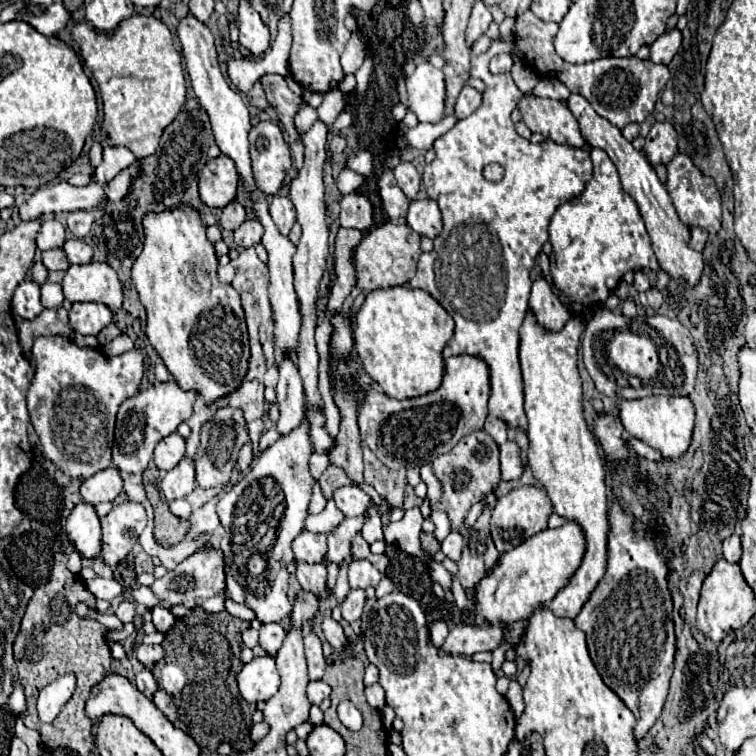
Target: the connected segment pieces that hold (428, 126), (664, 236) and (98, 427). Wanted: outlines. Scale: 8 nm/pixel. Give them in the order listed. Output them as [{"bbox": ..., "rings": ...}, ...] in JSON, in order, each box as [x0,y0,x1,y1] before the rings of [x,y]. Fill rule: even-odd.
[{"bbox":[404,113,458,151],"rings":[[[454,113],[444,117],[444,121],[432,125],[432,123],[418,123],[414,129],[410,129],[404,137],[404,141],[418,149],[418,151],[428,151],[432,147],[432,141],[440,135],[444,135],[444,131],[448,131],[458,119],[454,116]]]},{"bbox":[566,93,704,283],"rings":[[[570,93],[570,97],[566,99],[568,109],[572,111],[572,115],[578,119],[580,123],[580,131],[582,137],[592,145],[592,147],[600,147],[608,153],[608,157],[612,159],[612,163],[616,165],[618,173],[620,173],[620,181],[622,181],[622,189],[636,201],[638,211],[644,219],[648,237],[652,241],[652,249],[658,257],[660,267],[672,275],[672,277],[682,277],[688,279],[688,283],[696,283],[696,279],[700,279],[700,271],[704,269],[704,259],[698,251],[692,251],[688,247],[688,229],[682,225],[682,221],[676,215],[676,209],[672,205],[672,199],[666,191],[666,187],[660,183],[660,179],[656,177],[656,171],[650,167],[648,159],[644,157],[642,151],[636,151],[632,147],[630,141],[626,141],[620,133],[620,129],[616,125],[612,125],[608,119],[600,117],[592,105],[578,93]]]},{"bbox":[26,335,144,479],"rings":[[[48,335],[34,341],[32,361],[36,373],[26,397],[42,453],[68,477],[88,479],[110,465],[116,411],[124,399],[136,395],[144,373],[144,357],[138,349],[108,357],[100,349],[82,349],[68,337]]]}]

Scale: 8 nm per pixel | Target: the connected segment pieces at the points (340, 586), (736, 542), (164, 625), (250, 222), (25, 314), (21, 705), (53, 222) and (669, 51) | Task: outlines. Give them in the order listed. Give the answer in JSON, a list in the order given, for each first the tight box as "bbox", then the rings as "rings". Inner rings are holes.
[{"bbox":[334,563,350,601],"rings":[[[346,563],[340,567],[340,575],[338,575],[338,581],[336,581],[336,587],[334,587],[334,597],[336,601],[342,601],[346,595],[348,595],[350,587],[348,587],[348,575],[346,575]]]},{"bbox":[722,535,740,563],"rings":[[[732,535],[728,539],[724,539],[722,543],[722,549],[724,549],[724,559],[730,561],[730,563],[738,563],[740,561],[740,537],[738,535]]]},{"bbox":[151,607,176,632],"rings":[[[154,607],[151,610],[152,622],[158,631],[168,632],[176,622],[176,618],[169,609]]]},{"bbox":[234,219,262,249],"rings":[[[246,219],[236,231],[234,231],[234,243],[242,249],[248,249],[248,247],[254,247],[260,243],[262,239],[262,225],[256,221],[256,219]]]},{"bbox":[12,281,42,319],"rings":[[[22,281],[12,297],[12,311],[22,319],[34,319],[42,313],[40,303],[40,287],[34,281]]]},{"bbox":[8,687,26,715],"rings":[[[16,687],[16,689],[14,689],[14,693],[12,693],[12,695],[10,695],[10,699],[8,699],[8,711],[10,711],[12,715],[20,715],[24,709],[26,709],[24,693],[22,693],[22,689],[20,689],[20,687]]]},{"bbox":[36,219,66,251],"rings":[[[46,219],[42,221],[42,229],[38,231],[36,245],[40,251],[48,251],[54,247],[62,247],[66,239],[66,229],[58,219]]]},{"bbox":[650,27,682,65],"rings":[[[674,27],[670,31],[664,31],[662,35],[658,35],[658,39],[650,45],[650,59],[654,63],[664,63],[668,65],[672,61],[672,57],[676,55],[676,51],[680,49],[682,43],[682,33]]]}]

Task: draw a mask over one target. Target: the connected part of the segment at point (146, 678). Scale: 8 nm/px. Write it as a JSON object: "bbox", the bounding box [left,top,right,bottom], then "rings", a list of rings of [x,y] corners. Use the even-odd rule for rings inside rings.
{"bbox":[136,669,158,699],"rings":[[[142,669],[142,671],[136,675],[136,687],[138,687],[138,691],[140,691],[144,697],[148,697],[148,699],[154,697],[154,693],[156,693],[156,689],[158,689],[158,683],[156,683],[156,679],[154,679],[154,675],[152,675],[150,669]]]}

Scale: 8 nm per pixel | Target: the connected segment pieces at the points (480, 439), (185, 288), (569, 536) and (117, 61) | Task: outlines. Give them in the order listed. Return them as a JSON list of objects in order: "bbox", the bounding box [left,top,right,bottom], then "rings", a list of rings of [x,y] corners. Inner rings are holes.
[{"bbox":[432,431,500,531],"rings":[[[474,431],[472,435],[466,435],[464,439],[460,439],[452,451],[436,457],[432,461],[432,469],[442,485],[442,497],[440,497],[438,509],[448,513],[448,519],[452,523],[452,531],[460,531],[464,527],[464,519],[466,519],[468,509],[476,501],[482,501],[488,493],[492,493],[500,483],[498,445],[488,433]]]},{"bbox":[132,203,250,405],"rings":[[[180,203],[174,209],[164,209],[160,213],[150,211],[144,215],[142,225],[144,247],[132,265],[132,281],[148,315],[146,335],[176,383],[184,389],[198,391],[200,395],[204,395],[204,401],[212,405],[218,397],[236,389],[248,371],[250,347],[240,295],[232,285],[218,281],[218,259],[214,245],[208,241],[206,225],[202,223],[200,213],[194,207]]]},{"bbox":[466,521,586,623],"rings":[[[568,521],[558,529],[546,529],[526,539],[522,545],[504,553],[492,575],[486,575],[476,587],[474,615],[466,623],[510,623],[528,619],[538,607],[548,607],[554,595],[572,579],[586,553],[586,537],[576,521]]]},{"bbox":[72,15,186,167],"rings":[[[132,15],[132,17],[124,19],[112,33],[104,33],[104,31],[94,29],[88,21],[80,21],[72,27],[72,39],[78,43],[84,65],[92,71],[92,75],[100,87],[102,101],[104,101],[104,123],[102,123],[102,131],[96,139],[96,143],[90,151],[90,165],[98,167],[102,161],[100,141],[104,135],[108,135],[114,145],[124,145],[130,151],[134,151],[134,155],[138,159],[152,155],[158,149],[162,131],[166,129],[166,125],[170,125],[176,119],[178,111],[182,109],[182,105],[186,101],[184,69],[180,63],[180,55],[174,49],[172,33],[170,33],[168,25],[160,19],[156,19],[154,15]]]}]

